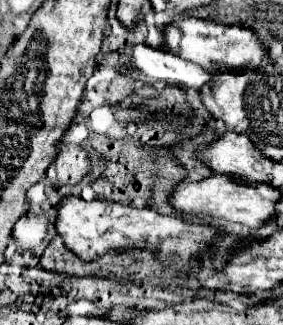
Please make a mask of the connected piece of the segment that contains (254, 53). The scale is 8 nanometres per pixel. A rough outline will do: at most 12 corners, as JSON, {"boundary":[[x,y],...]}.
{"boundary":[[183,18],[165,50],[209,74],[255,70],[267,48],[243,24]]}

